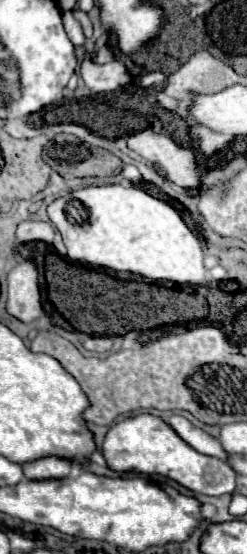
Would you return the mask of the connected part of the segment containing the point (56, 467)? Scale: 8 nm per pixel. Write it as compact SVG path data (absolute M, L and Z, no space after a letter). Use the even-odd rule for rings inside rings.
M42 458L30 464L24 464L24 476L28 480L56 480L56 478L68 478L74 474L74 464L64 458Z

